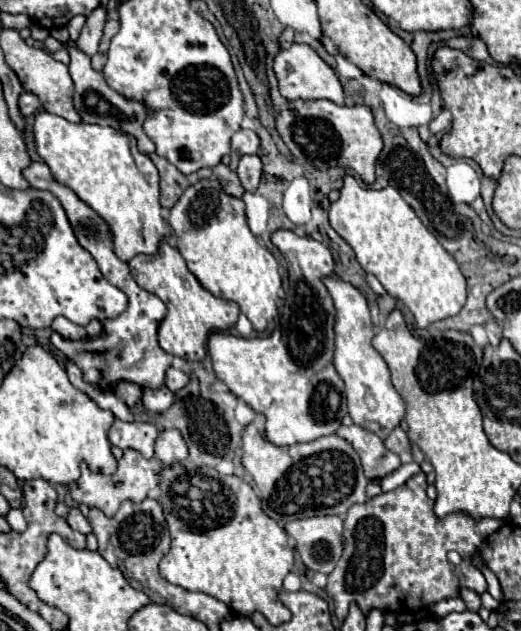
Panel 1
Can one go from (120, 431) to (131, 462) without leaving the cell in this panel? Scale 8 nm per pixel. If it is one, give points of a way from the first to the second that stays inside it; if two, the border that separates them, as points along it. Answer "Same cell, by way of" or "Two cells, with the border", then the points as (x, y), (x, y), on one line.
Two cells, with the border (124, 450), (127, 448), (135, 449), (136, 451), (139, 451), (142, 455), (144, 455), (146, 459), (153, 459), (153, 456), (155, 456)

